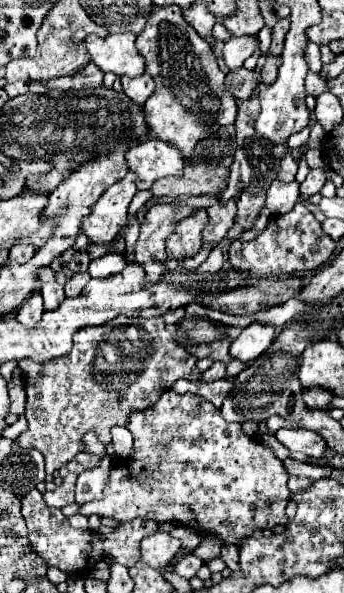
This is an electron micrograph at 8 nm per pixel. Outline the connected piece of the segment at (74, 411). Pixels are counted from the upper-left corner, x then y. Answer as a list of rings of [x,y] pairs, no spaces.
[[[163,318],[149,320],[133,320],[131,324],[103,324],[103,326],[87,326],[81,328],[73,336],[73,350],[67,356],[53,358],[49,362],[33,362],[21,360],[19,366],[23,370],[25,390],[27,390],[27,410],[25,418],[29,422],[29,430],[17,438],[21,448],[35,448],[45,456],[45,472],[53,476],[55,470],[65,466],[81,452],[81,436],[87,430],[95,430],[99,438],[109,444],[111,428],[115,424],[125,426],[133,412],[143,412],[159,400],[161,392],[167,392],[175,380],[199,380],[201,372],[197,370],[197,358],[173,344],[173,328],[163,322]]]

